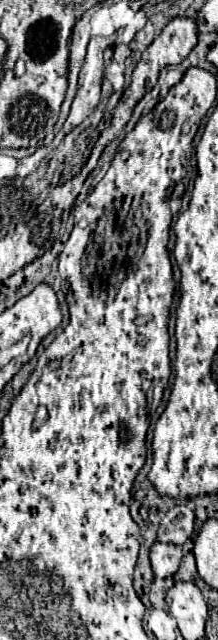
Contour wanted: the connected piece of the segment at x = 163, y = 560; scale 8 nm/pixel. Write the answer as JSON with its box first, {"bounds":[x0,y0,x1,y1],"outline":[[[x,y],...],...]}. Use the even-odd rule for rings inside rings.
{"bounds":[151,542,181,578],"outline":[[[155,542],[151,546],[151,566],[153,566],[153,572],[159,576],[159,578],[165,578],[165,576],[173,576],[179,568],[179,560],[181,560],[181,548],[179,546],[173,546],[173,544],[163,544],[163,542]]]}

